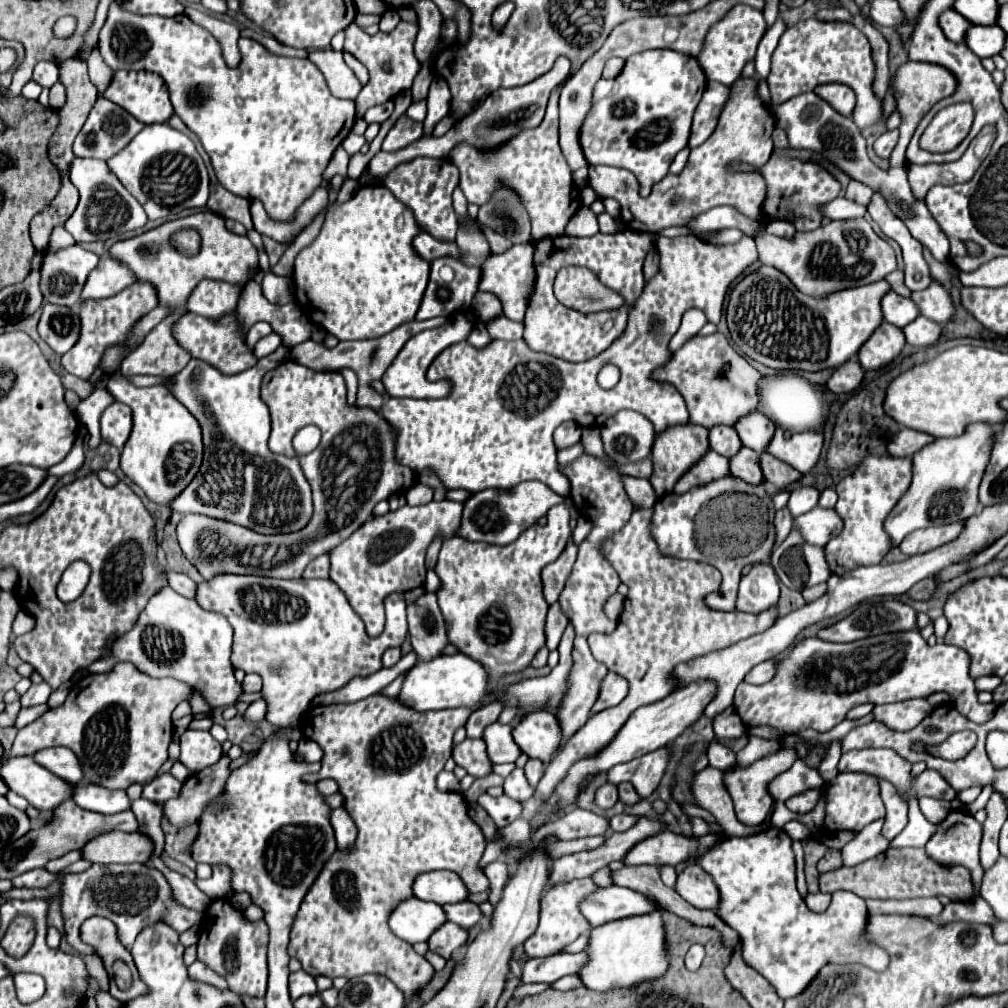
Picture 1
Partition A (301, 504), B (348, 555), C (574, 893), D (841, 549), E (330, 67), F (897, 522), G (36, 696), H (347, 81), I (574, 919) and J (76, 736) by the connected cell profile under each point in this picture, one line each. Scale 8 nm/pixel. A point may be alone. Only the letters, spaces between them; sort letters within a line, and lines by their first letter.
A
B
C I
D
E H
F
G
J

